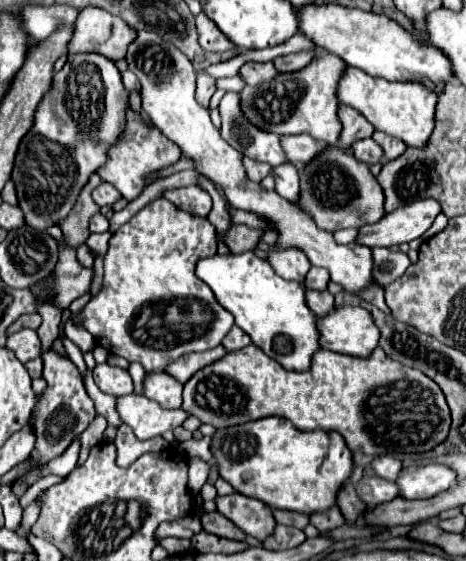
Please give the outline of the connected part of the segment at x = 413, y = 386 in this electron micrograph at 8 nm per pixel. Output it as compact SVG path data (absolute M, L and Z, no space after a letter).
M250 344L242 350L228 352L222 360L202 368L184 384L182 410L196 416L214 428L226 428L258 420L264 416L288 418L298 430L334 430L342 434L352 452L370 456L402 454L402 452L428 452L446 440L450 432L450 408L438 384L416 368L404 368L390 360L382 348L376 348L368 358L354 358L320 350L314 354L312 368L306 372L290 372L274 358L266 356L258 346Z

